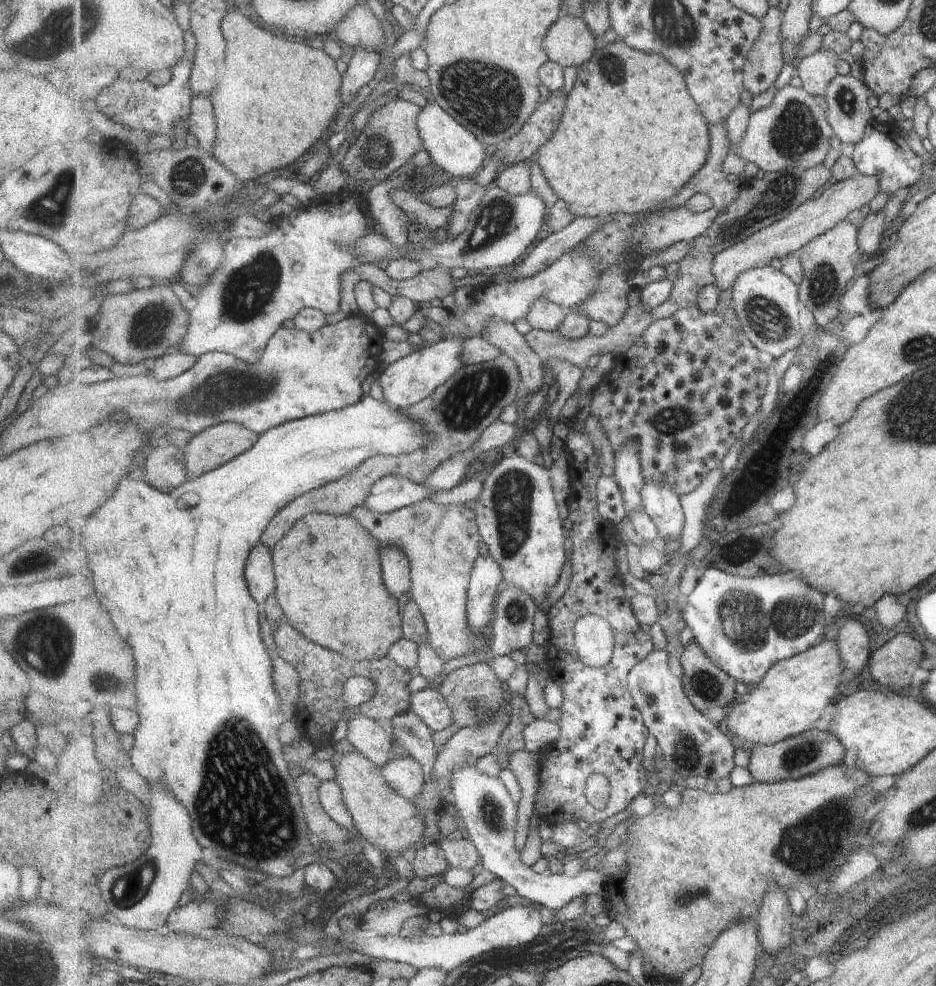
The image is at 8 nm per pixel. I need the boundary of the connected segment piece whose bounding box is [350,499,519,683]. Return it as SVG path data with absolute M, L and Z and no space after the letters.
M425 499L423 502L390 512L379 514L372 511L367 505L361 505L355 508L350 515L355 516L359 524L371 530L371 534L379 540L379 548L397 547L401 549L408 557L412 568L412 588L411 595L415 602L420 606L426 625L430 632L429 645L438 652L438 655L447 661L457 656L465 654L479 653L483 656L481 662L487 663L496 672L496 675L503 682L508 682L510 676L519 666L515 660L510 657L499 657L489 659L486 656L488 651L484 638L473 631L468 623L468 592L470 588L470 578L474 571L474 564L483 550L482 534L478 527L478 514L469 504L465 505L440 505L438 502Z

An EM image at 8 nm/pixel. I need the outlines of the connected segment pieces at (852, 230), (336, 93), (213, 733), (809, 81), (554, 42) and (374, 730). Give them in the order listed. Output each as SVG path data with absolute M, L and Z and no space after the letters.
M844 220L834 229L813 239L804 246L798 256L803 265L804 279L800 284L800 299L814 316L815 325L827 328L835 319L845 319L841 308L842 296L855 276L855 264L858 259L859 227Z
M233 7L222 22L222 33L226 40L226 54L227 60L227 80L221 80L219 86L216 86L210 94L212 103L215 104L215 116L217 116L217 134L215 137L214 147L212 154L220 165L223 165L229 172L235 175L238 187L262 182L263 180L281 174L286 171L286 166L297 162L301 156L306 156L307 152L319 144L319 139L325 138L330 132L331 124L333 119L338 116L342 107L342 75L337 70L337 64L335 60L323 52L323 50L315 50L303 42L287 42L285 36L277 36L273 32L267 32L265 28L261 28L259 24L251 22L247 18L247 9L243 7Z
M366 394L357 404L325 414L297 419L264 432L247 452L240 454L237 458L215 470L206 472L195 480L188 480L171 492L159 490L144 480L133 480L133 482L123 480L123 484L119 484L119 492L115 492L115 498L109 500L97 514L93 514L89 518L83 534L85 534L85 548L89 552L89 564L99 574L95 578L95 588L99 592L99 600L111 612L115 626L119 628L119 634L123 636L123 640L127 640L127 646L131 646L133 654L135 654L137 692L139 692L137 712L141 716L141 726L137 728L137 734L134 734L135 746L129 752L128 763L149 783L164 783L171 789L179 802L189 808L189 814L193 818L194 835L199 844L203 848L213 850L220 858L239 865L245 870L261 870L271 878L285 878L285 876L291 876L295 872L297 869L296 860L308 851L303 846L309 846L309 850L317 846L315 838L307 829L306 814L300 811L301 797L297 792L295 780L289 772L289 762L284 755L284 745L281 744L281 740L277 736L279 728L283 726L283 722L290 717L290 714L281 712L283 698L277 690L275 668L273 668L271 656L269 656L269 652L265 652L265 644L263 644L263 636L261 636L261 624L259 624L259 604L255 602L254 596L250 593L246 579L246 562L250 558L251 551L259 545L263 533L270 526L275 516L296 498L350 475L351 472L359 469L366 460L379 455L386 457L410 455L421 451L422 448L429 447L436 442L437 438L438 434L432 431L427 423L408 415L401 409L393 408L385 400L375 399Z
M817 51L805 57L797 68L803 88L813 96L825 96L831 81L838 75L839 56L831 51Z
M563 14L547 31L544 48L550 60L562 67L579 67L594 56L598 41L583 18Z
M355 716L349 723L347 739L360 753L363 753L378 767L385 767L391 752L391 735L370 717Z

